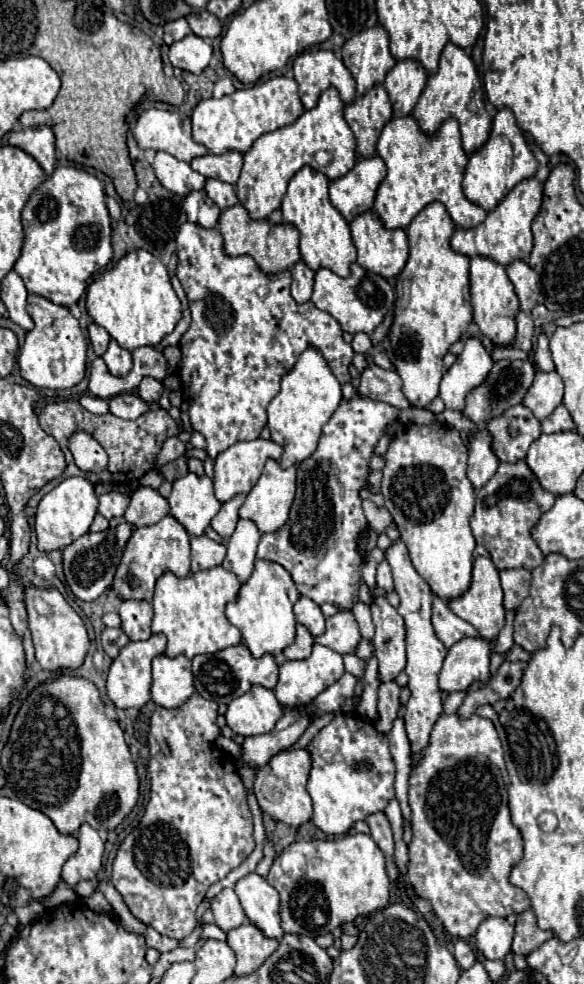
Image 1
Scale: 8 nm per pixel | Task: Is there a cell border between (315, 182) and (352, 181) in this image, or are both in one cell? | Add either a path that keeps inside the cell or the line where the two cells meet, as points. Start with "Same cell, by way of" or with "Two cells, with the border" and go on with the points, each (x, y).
Two cells, with the border (331, 180), (329, 186), (330, 201), (350, 224)

